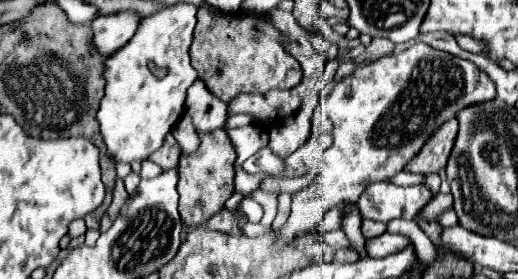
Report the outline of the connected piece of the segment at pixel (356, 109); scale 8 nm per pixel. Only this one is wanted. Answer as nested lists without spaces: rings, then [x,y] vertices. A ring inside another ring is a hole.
[[[420,41],[402,53],[392,53],[368,65],[356,67],[348,77],[336,83],[326,97],[328,117],[334,123],[334,145],[324,153],[322,167],[314,175],[312,183],[302,191],[292,193],[292,213],[286,225],[280,229],[280,243],[288,245],[294,237],[314,231],[326,211],[344,201],[358,201],[360,193],[370,183],[386,181],[392,175],[400,173],[444,121],[452,119],[460,109],[468,105],[490,101],[494,97],[496,85],[484,71],[480,71],[470,61],[452,57],[444,51],[436,51]]]

